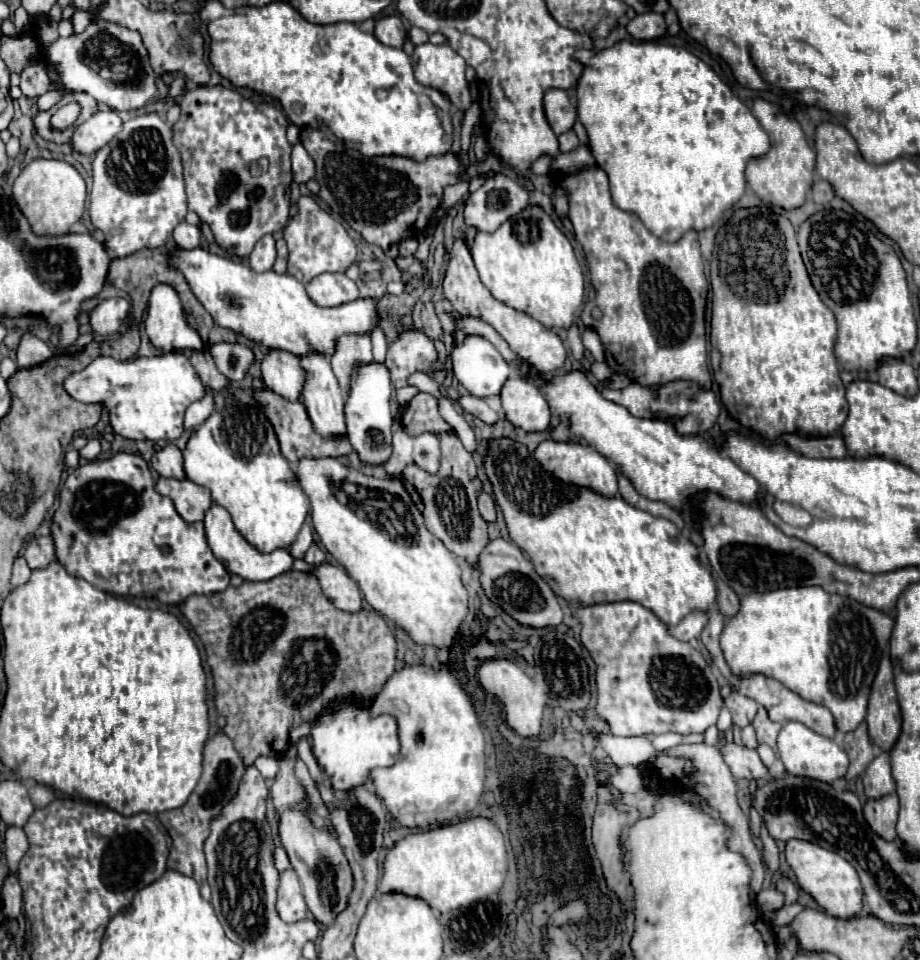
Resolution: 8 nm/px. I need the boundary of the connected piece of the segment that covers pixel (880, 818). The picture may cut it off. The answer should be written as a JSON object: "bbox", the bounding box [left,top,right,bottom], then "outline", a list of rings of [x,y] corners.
{"bbox":[864,796,898,840],"outline":[[[882,796],[878,800],[868,800],[864,804],[864,816],[870,828],[878,832],[884,840],[896,840],[896,818],[898,818],[898,796]]]}

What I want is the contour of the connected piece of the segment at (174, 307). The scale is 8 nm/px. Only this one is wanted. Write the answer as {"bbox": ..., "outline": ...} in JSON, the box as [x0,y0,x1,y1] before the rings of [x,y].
{"bbox":[146,284,204,352],"outline":[[[156,284],[154,290],[152,290],[152,296],[150,296],[150,302],[148,302],[146,334],[148,334],[150,342],[162,352],[174,352],[174,346],[200,346],[200,350],[204,348],[198,332],[194,332],[194,328],[188,326],[180,298],[170,284]]]}

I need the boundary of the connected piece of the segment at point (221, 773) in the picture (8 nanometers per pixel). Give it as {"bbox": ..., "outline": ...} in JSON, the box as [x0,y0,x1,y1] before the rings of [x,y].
{"bbox":[158,730,246,884],"outline":[[[218,730],[204,748],[204,770],[202,770],[202,776],[200,776],[196,788],[192,790],[188,802],[178,810],[166,810],[166,812],[158,814],[160,822],[168,828],[170,836],[174,840],[170,856],[168,856],[170,870],[182,872],[182,874],[194,878],[198,884],[206,882],[206,860],[204,860],[202,846],[206,842],[206,836],[210,834],[210,820],[214,820],[214,816],[220,816],[222,808],[236,796],[244,770],[246,768],[244,768],[242,756],[236,752],[234,742],[222,730]]]}

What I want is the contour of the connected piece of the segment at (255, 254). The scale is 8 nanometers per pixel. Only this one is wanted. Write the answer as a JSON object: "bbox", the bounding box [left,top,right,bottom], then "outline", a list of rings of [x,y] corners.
{"bbox":[248,234,276,272],"outline":[[[268,234],[252,250],[248,258],[248,266],[254,268],[254,272],[266,272],[272,268],[274,260],[276,260],[276,246],[274,246],[274,238]]]}

